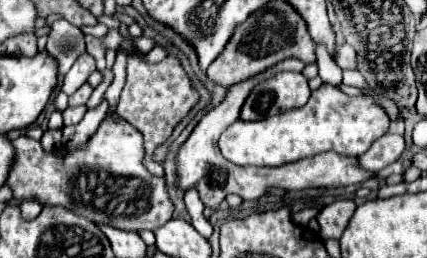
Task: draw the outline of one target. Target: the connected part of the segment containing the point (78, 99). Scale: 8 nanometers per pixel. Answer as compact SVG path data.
M88 83L80 86L80 88L70 96L70 104L68 104L68 106L80 106L80 104L86 104L93 90L92 86Z

